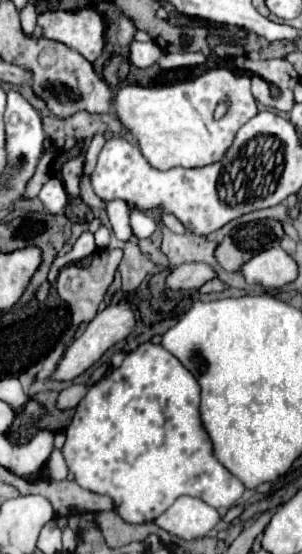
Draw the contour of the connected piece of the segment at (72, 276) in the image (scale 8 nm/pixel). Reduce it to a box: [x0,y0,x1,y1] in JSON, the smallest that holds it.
[55,248,123,346]

